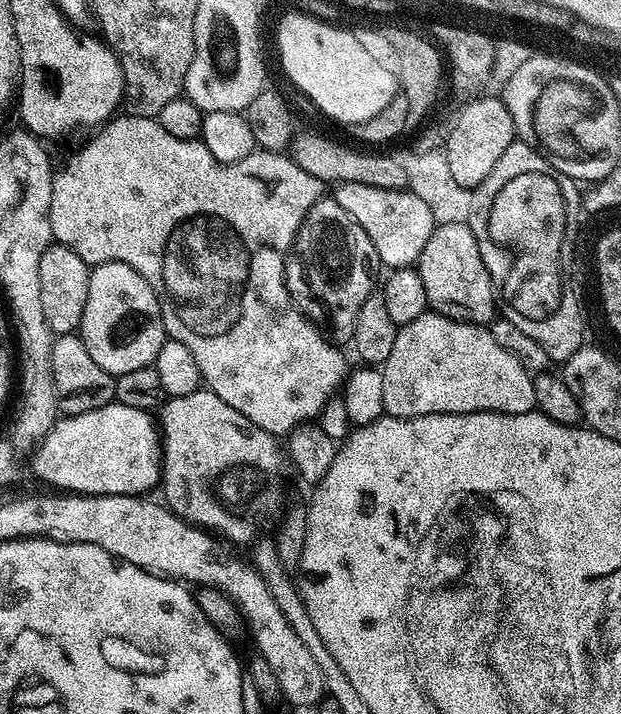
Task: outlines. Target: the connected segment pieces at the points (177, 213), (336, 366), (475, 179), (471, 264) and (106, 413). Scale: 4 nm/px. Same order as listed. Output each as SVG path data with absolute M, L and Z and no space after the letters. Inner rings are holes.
M127 114L117 115L115 118L103 125L64 165L55 169L52 178L52 193L50 194L50 226L52 227L52 239L55 243L64 244L70 250L74 250L74 254L78 254L78 258L82 258L90 266L97 264L105 264L106 262L122 262L128 264L134 270L138 270L138 274L142 274L142 278L146 278L146 282L156 280L156 258L160 258L160 248L164 244L164 238L168 234L168 228L172 228L172 224L180 218L184 218L186 214L192 212L202 212L202 210L214 210L214 212L222 212L226 214L226 186L234 188L232 184L226 184L228 180L272 180L276 182L280 188L280 192L268 192L262 194L260 190L254 192L254 216L268 216L272 214L274 218L282 214L282 210L292 210L292 230L299 230L300 223L306 218L306 214L310 210L310 206L314 206L314 202L321 199L322 181L314 178L310 174L306 174L306 170L302 170L300 165L292 160L291 155L281 154L279 152L265 152L257 150L251 152L246 158L242 158L242 162L230 162L229 164L219 164L214 158L214 154L210 154L210 150L206 150L203 140L183 140L182 138L174 138L174 134L166 134L166 130L162 130L159 119L156 118L138 118L137 116L129 116Z
M264 246L254 252L250 286L256 288L250 292L252 300L222 300L222 296L214 294L210 298L218 300L158 300L167 339L182 342L194 354L207 391L218 394L226 406L234 406L254 426L277 438L287 437L301 425L315 421L316 415L331 402L332 395L341 391L350 371L350 364L336 349L339 347L292 301L284 277L286 257L291 250L292 246Z
M499 95L477 96L465 104L468 105L457 114L452 129L447 129L442 150L446 154L446 163L450 165L450 175L458 181L458 186L471 190L484 181L490 170L494 170L498 158L502 158L506 146L517 139L517 134L510 110L506 110Z
M437 224L422 246L422 254L414 265L422 278L422 286L426 286L428 307L439 316L451 320L460 320L464 324L491 325L492 319L498 316L498 301L496 290L492 287L492 274L488 271L483 254L478 250L478 242L467 224Z
M113 402L86 414L57 419L30 459L33 474L42 483L53 484L53 489L85 496L139 496L160 484L162 444L149 413Z

